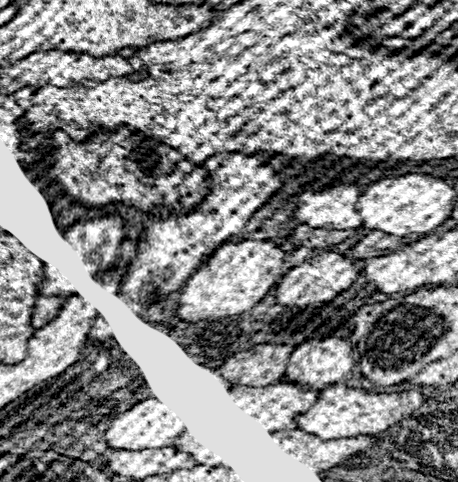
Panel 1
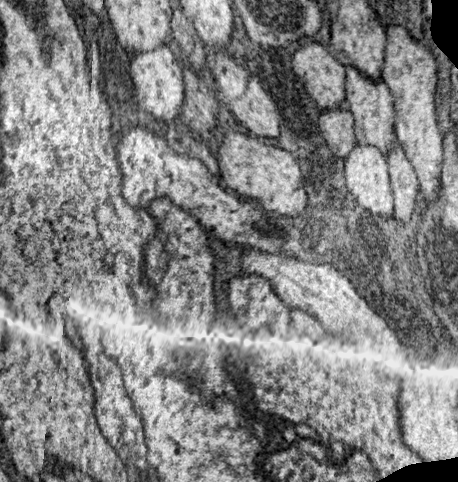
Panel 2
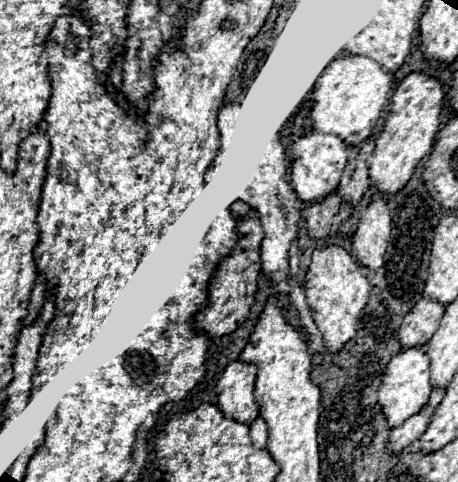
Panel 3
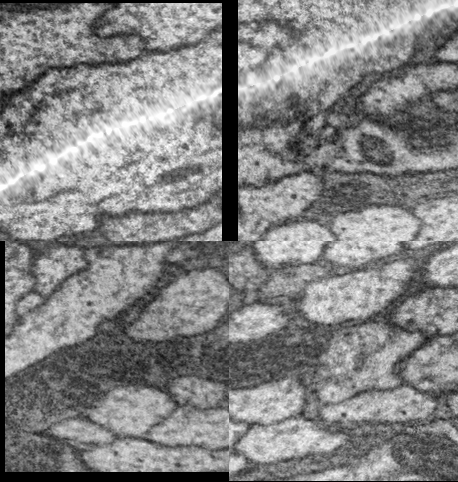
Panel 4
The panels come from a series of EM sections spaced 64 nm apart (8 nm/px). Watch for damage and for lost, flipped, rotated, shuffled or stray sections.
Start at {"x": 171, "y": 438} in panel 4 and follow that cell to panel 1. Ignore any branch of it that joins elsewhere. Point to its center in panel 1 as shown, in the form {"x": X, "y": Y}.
{"x": 267, "y": 410}

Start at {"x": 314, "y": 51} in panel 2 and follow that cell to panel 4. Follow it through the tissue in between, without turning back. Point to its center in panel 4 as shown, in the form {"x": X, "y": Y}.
{"x": 272, "y": 402}

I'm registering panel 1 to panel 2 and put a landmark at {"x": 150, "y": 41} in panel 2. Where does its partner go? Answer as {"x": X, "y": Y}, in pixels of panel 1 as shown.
{"x": 362, "y": 212}

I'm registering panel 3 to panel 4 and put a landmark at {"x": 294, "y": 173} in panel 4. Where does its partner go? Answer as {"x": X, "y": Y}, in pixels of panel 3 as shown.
{"x": 217, "y": 110}

